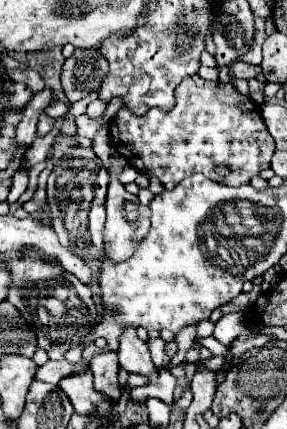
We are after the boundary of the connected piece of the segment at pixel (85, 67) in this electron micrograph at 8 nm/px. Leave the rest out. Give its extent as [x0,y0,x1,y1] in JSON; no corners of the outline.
[62,49,108,103]

